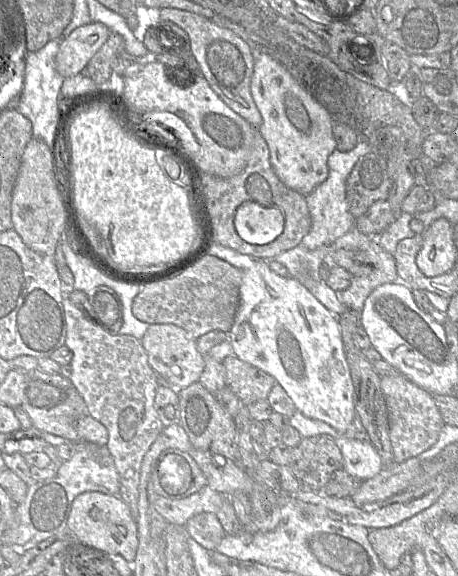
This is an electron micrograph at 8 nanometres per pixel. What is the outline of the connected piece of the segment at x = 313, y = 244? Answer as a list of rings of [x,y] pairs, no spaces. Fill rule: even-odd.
[[[360,140],[351,151],[341,152],[335,149],[329,155],[328,177],[305,197],[311,217],[311,228],[301,241],[303,247],[315,250],[329,245],[355,227],[356,219],[351,214],[346,199],[346,181],[359,158],[371,151],[373,151],[373,145]]]

